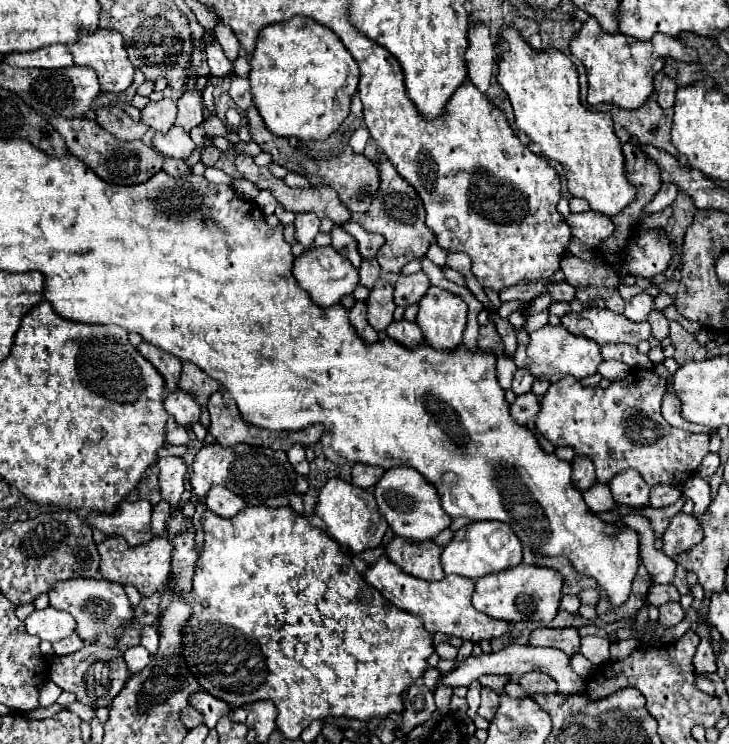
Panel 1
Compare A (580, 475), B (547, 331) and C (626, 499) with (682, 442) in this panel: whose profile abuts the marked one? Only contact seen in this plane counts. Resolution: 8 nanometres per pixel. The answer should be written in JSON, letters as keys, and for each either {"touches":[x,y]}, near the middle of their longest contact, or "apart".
{"A":{"touches":[592,463]},"B":{"touches":[564,377]},"C":{"touches":[636,471]}}

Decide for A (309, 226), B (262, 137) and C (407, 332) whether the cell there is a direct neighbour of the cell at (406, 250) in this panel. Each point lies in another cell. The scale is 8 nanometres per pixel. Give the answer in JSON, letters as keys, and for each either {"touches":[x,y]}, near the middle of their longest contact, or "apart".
{"A":"apart","B":{"touches":[376,188]},"C":"apart"}

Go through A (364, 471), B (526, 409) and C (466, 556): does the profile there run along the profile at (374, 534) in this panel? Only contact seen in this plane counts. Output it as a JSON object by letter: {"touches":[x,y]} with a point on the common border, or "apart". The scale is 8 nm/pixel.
{"A":{"touches":[357,485]},"B":"apart","C":"apart"}

